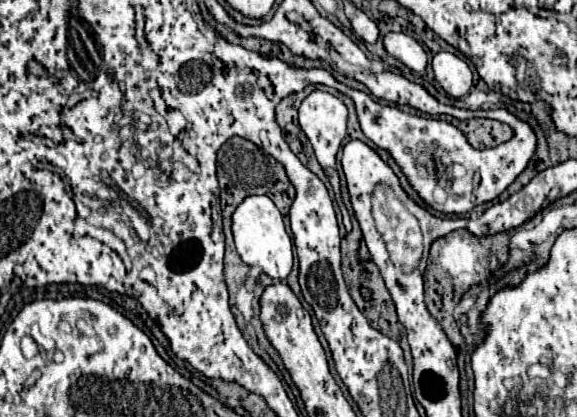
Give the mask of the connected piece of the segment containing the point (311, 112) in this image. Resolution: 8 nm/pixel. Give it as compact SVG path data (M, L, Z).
M314 90L314 92L308 94L306 100L302 102L302 106L300 106L300 110L298 110L298 118L300 118L300 128L302 128L304 134L308 136L310 144L312 144L312 148L314 148L314 154L316 154L316 158L318 158L322 170L324 170L326 176L328 176L328 180L334 192L335 201L342 214L343 224L349 233L352 230L351 217L342 201L340 178L338 172L336 172L336 154L338 154L340 144L342 144L342 140L344 140L344 136L346 136L348 110L346 110L346 106L344 106L338 98L334 98L332 94L322 92L322 90Z

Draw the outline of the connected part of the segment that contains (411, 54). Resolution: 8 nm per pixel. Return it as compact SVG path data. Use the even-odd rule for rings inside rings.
M386 34L382 42L384 42L384 50L396 60L400 60L404 66L408 66L410 70L422 72L426 68L428 64L426 52L414 38L406 34Z

